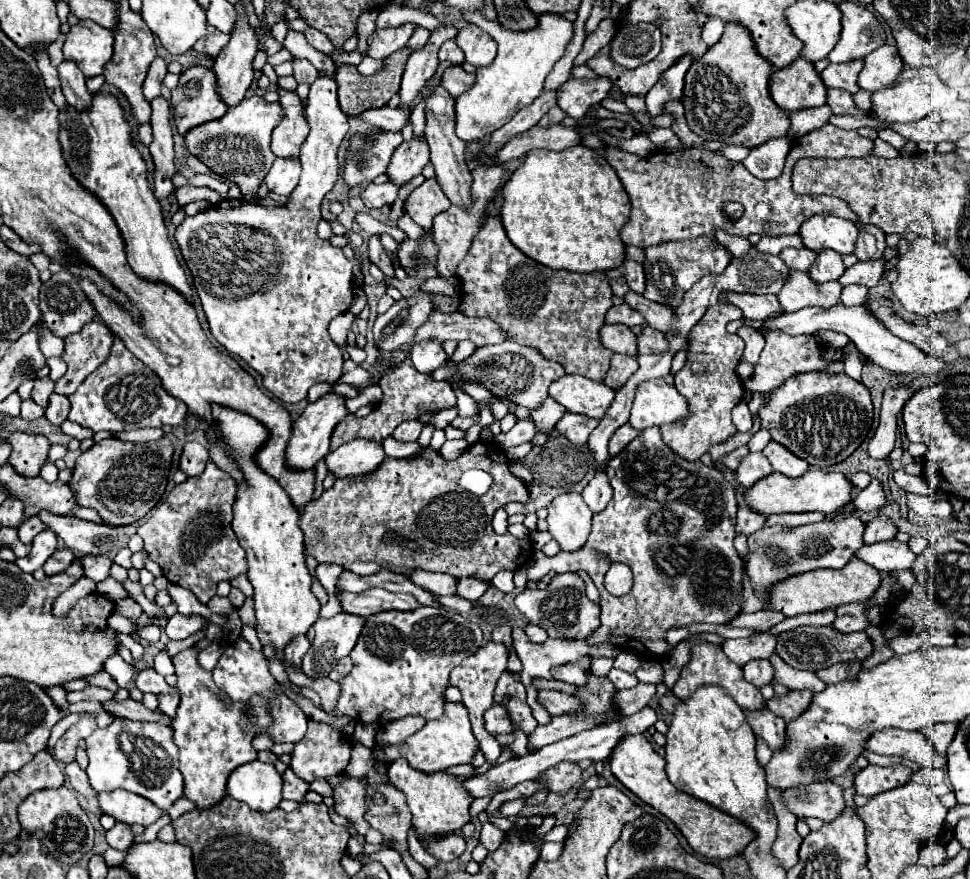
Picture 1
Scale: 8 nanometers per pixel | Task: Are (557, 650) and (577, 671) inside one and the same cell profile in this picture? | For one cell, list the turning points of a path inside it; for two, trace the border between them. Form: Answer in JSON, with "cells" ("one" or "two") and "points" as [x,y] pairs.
{"cells":"two","points":[[551,677],[550,670],[553,667],[577,661],[577,659],[580,659],[584,656],[591,656],[592,659]]}

